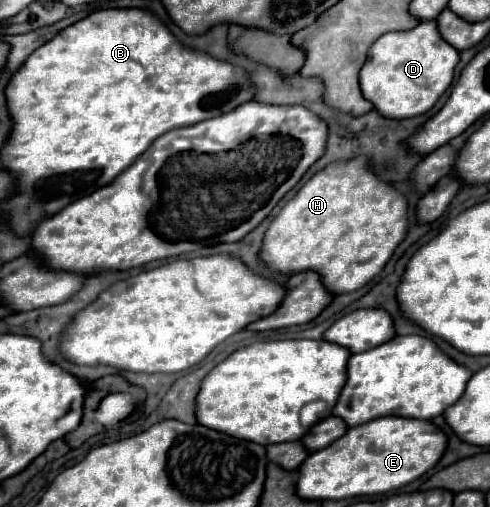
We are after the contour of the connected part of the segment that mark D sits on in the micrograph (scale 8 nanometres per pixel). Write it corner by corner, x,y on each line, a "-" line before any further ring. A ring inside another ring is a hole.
419,21
417,27
409,31
391,31
371,45
359,73
359,83
363,95
381,115
387,115
389,119
415,117
429,111
451,85
457,63
459,51
441,37
437,23

